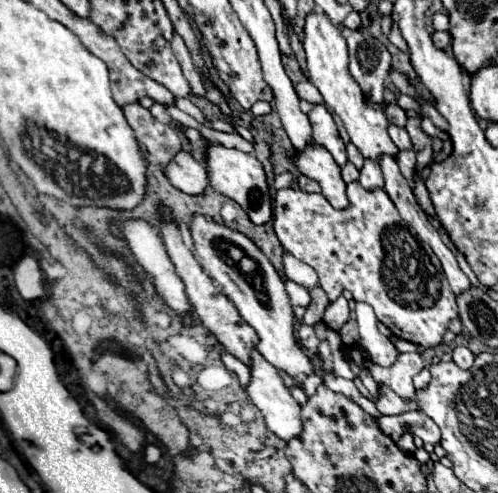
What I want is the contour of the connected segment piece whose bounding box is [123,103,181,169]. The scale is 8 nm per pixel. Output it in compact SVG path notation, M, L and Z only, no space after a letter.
M139 103L123 107L123 113L135 133L135 139L141 143L141 147L147 149L149 159L163 169L169 159L181 149L181 139L177 131L171 125L157 121L149 113L149 109L143 109Z

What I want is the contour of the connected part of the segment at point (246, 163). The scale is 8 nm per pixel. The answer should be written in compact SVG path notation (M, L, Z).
M207 141L205 147L205 165L207 165L207 175L209 175L209 185L237 201L249 215L249 219L257 225L263 225L271 219L271 199L269 199L269 189L265 183L265 173L261 163L255 159L255 155L243 153L239 149L227 149L221 143Z

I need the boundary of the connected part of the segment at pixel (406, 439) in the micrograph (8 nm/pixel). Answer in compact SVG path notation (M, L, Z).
M409 431L403 433L403 437L397 441L397 447L399 447L403 453L407 453L407 455L413 455L413 453L417 451L417 447L415 447L415 443L413 443L413 435L411 435Z

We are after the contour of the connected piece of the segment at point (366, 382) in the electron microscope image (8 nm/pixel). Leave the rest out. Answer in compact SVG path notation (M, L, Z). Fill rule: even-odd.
M366 369L361 370L359 377L363 385L367 388L369 393L372 395L372 397L376 398L379 394L378 383L372 378L369 371Z

